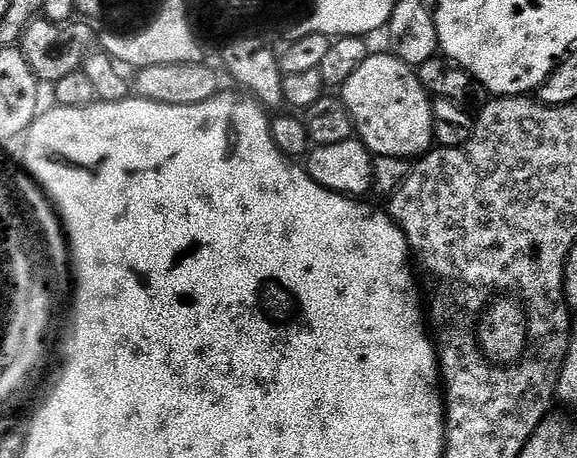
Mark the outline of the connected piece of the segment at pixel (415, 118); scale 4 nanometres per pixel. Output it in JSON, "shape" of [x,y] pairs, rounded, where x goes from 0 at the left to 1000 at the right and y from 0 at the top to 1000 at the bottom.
{"shape":[[[643,116],[589,190],[589,212],[614,266],[619,299],[643,336],[718,349],[740,334],[752,310],[749,214],[707,138],[695,135],[681,116],[667,116]]]}

